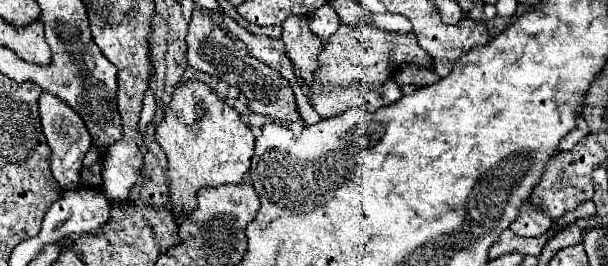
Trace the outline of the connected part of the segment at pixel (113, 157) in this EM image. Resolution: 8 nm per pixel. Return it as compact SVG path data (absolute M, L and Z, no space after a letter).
M136 138L112 144L104 156L104 188L108 200L124 202L142 178L142 152Z

